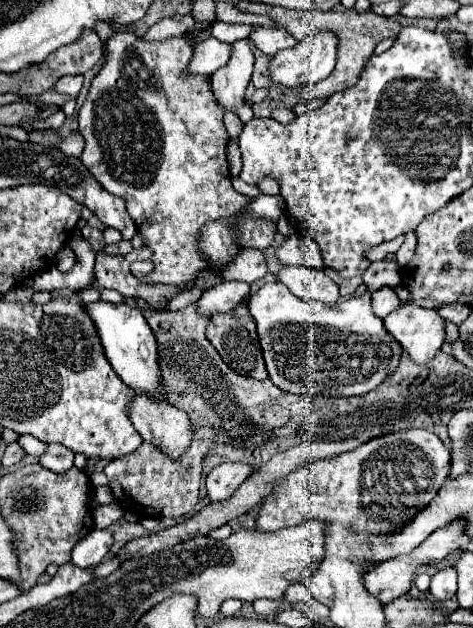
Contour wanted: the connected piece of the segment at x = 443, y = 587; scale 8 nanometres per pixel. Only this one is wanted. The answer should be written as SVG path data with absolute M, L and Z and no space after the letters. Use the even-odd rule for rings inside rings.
M453 567L437 571L431 577L431 597L445 601L457 593L457 571Z

